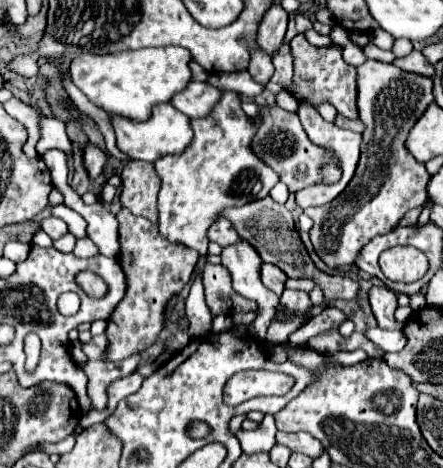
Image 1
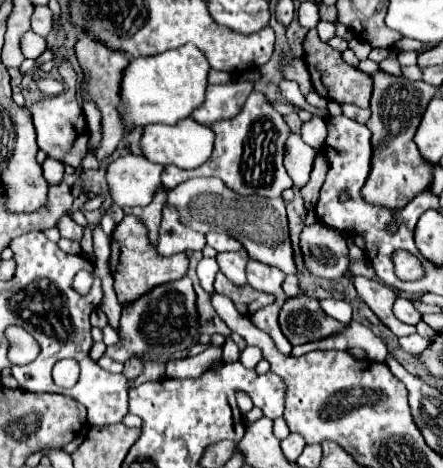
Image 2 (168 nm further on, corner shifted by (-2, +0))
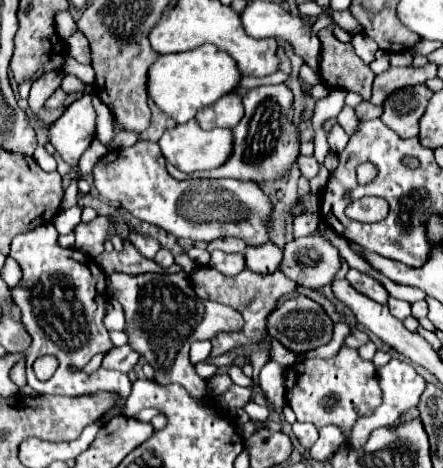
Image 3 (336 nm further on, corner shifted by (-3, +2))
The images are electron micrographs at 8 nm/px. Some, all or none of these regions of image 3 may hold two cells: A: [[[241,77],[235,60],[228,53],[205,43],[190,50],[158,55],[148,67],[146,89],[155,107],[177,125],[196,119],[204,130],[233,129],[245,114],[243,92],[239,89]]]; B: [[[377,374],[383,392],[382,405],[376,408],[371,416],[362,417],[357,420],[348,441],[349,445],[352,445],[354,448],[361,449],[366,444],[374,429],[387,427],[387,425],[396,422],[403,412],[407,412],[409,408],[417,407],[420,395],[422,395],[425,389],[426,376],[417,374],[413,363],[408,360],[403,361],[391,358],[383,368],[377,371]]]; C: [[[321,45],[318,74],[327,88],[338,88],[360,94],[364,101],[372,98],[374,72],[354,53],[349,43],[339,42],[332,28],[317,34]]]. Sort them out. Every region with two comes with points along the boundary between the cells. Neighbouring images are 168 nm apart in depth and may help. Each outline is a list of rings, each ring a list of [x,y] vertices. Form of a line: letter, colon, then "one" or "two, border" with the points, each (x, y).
A: two, border (239, 90), (225, 93), (210, 106), (203, 107), (194, 116), (195, 118)
B: one
C: one

